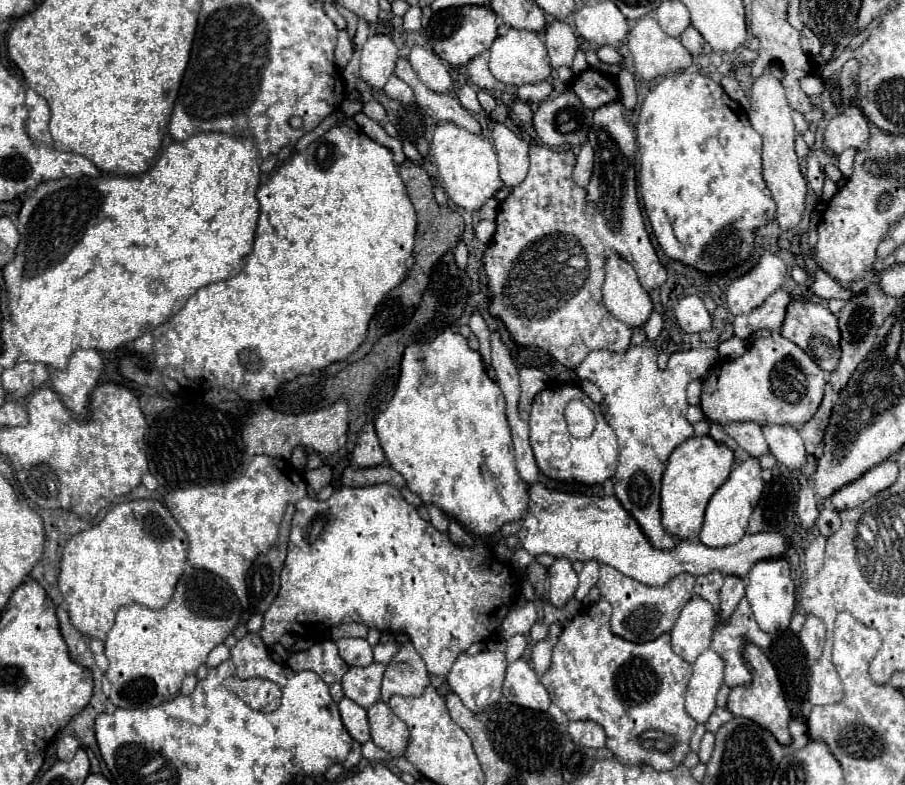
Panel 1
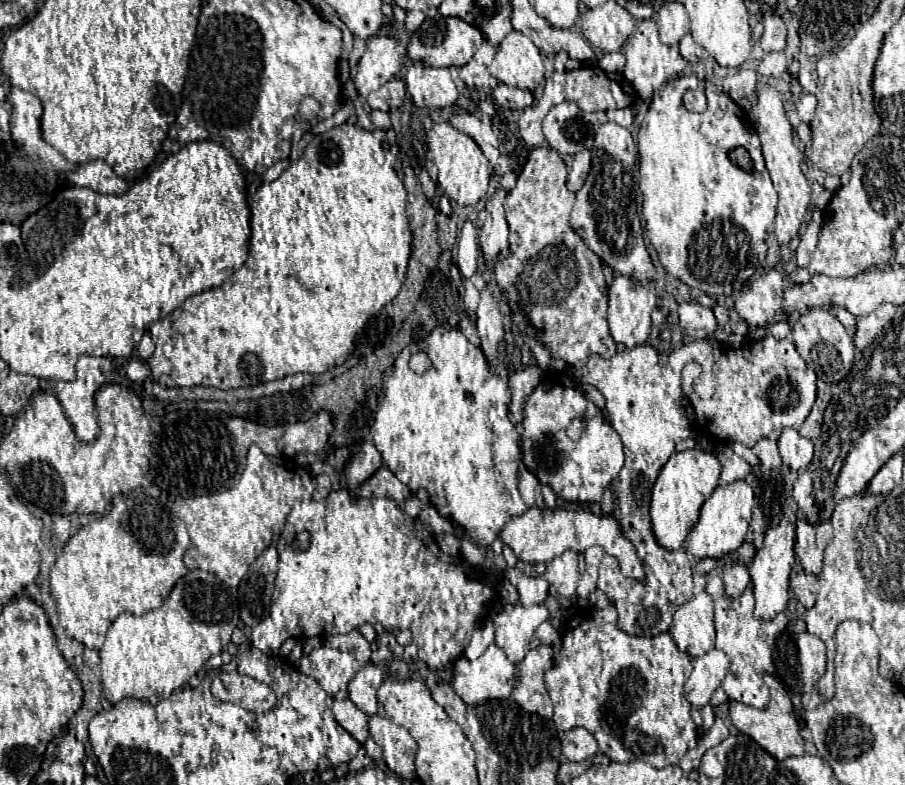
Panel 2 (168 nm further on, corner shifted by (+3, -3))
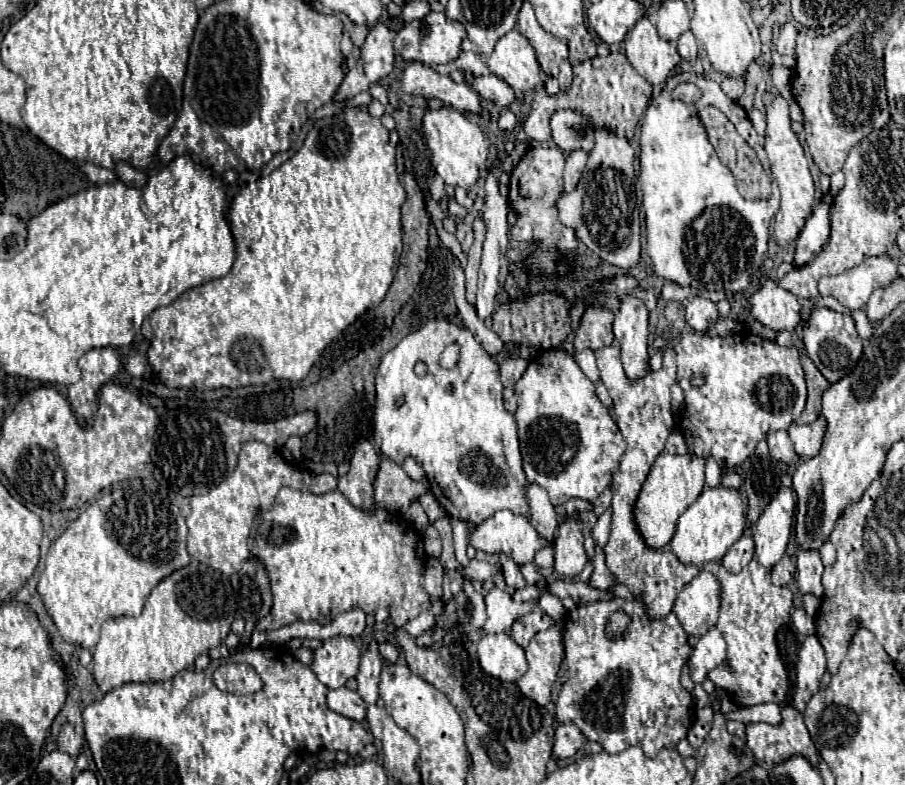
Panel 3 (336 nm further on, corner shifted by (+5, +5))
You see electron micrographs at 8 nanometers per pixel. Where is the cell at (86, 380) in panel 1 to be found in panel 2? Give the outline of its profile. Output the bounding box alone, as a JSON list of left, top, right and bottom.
[54,356,106,442]

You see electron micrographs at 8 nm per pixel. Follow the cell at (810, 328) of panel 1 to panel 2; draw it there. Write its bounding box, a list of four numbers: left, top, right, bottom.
[792,308,854,384]

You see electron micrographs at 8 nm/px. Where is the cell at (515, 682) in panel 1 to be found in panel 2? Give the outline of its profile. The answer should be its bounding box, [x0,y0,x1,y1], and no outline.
[510,646,552,718]

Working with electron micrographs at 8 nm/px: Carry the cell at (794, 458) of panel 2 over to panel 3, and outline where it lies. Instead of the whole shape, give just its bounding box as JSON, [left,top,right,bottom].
[788,416,826,458]

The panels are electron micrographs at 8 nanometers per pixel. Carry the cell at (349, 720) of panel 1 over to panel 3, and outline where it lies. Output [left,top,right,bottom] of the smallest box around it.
[328,686,366,722]

